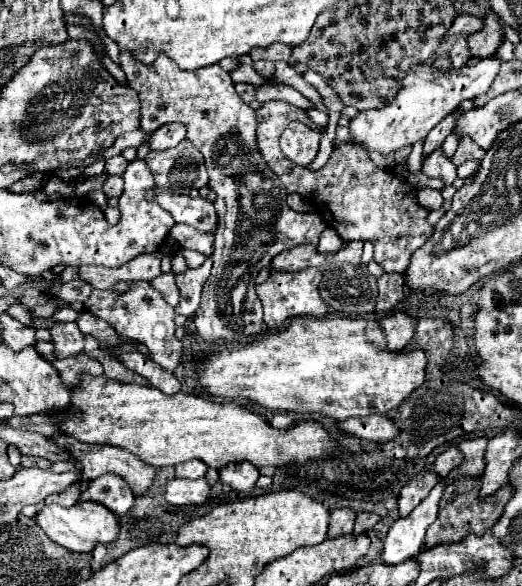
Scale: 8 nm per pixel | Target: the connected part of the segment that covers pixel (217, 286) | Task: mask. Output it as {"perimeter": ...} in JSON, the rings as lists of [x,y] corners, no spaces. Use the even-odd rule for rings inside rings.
{"perimeter":[[[126,51],[120,53],[120,61],[130,87],[138,93],[140,99],[140,129],[144,133],[154,133],[166,123],[174,123],[174,121],[182,123],[188,129],[188,141],[204,155],[204,163],[210,177],[208,185],[216,193],[214,207],[218,211],[218,227],[214,231],[216,237],[214,243],[216,249],[212,253],[214,265],[208,281],[204,283],[200,307],[192,317],[198,333],[206,341],[228,341],[228,343],[236,343],[240,339],[260,335],[264,329],[264,319],[262,319],[262,303],[254,289],[258,273],[266,265],[270,265],[274,255],[278,255],[280,251],[288,251],[290,247],[304,245],[304,243],[318,245],[318,239],[326,229],[326,223],[322,223],[322,215],[298,213],[288,207],[286,187],[266,167],[266,161],[258,151],[256,111],[240,99],[240,95],[234,91],[234,81],[230,73],[226,73],[220,65],[202,67],[198,71],[180,71],[174,61],[170,61],[166,55],[160,55],[154,61],[154,65],[148,67],[136,61]]]}

